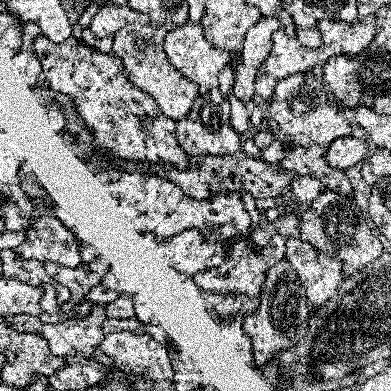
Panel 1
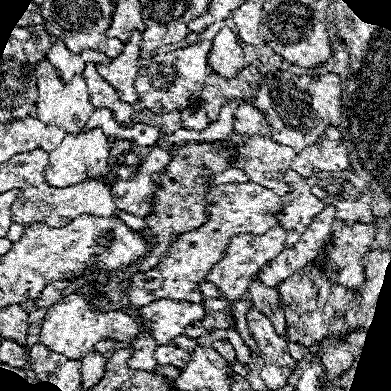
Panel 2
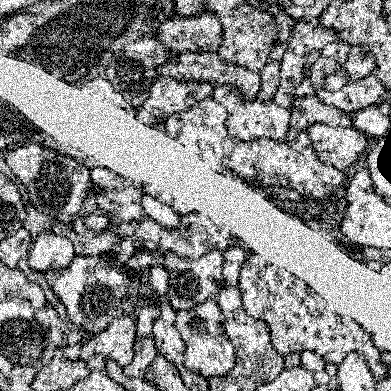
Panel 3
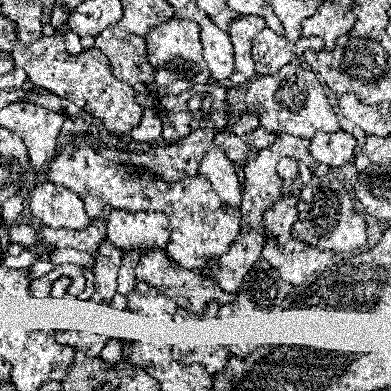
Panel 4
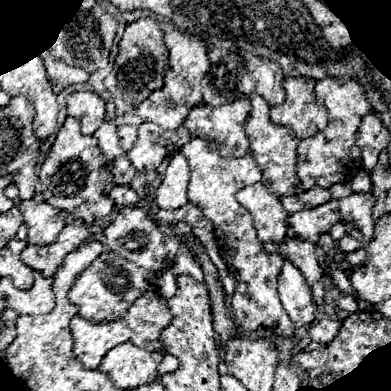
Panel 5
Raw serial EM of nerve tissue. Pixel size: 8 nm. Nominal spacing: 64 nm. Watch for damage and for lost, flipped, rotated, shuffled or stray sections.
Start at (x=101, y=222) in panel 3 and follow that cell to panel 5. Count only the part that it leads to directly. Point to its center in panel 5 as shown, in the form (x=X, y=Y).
(x=128, y=134)

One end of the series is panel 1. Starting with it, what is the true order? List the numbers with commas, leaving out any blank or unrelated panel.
1, 2, 3, 4, 5

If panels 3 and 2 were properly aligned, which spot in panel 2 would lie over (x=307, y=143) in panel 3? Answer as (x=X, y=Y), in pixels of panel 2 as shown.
(x=184, y=297)

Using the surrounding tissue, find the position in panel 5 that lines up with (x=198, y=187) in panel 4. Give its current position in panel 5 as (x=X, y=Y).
(x=197, y=190)

